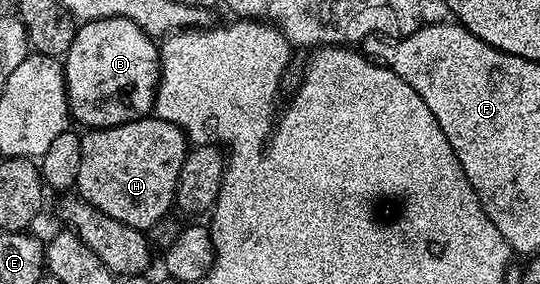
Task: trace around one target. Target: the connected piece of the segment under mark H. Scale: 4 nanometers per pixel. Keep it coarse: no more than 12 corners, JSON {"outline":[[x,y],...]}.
{"outline":[[147,116],[87,129],[81,201],[143,232],[171,213],[188,139]]}

